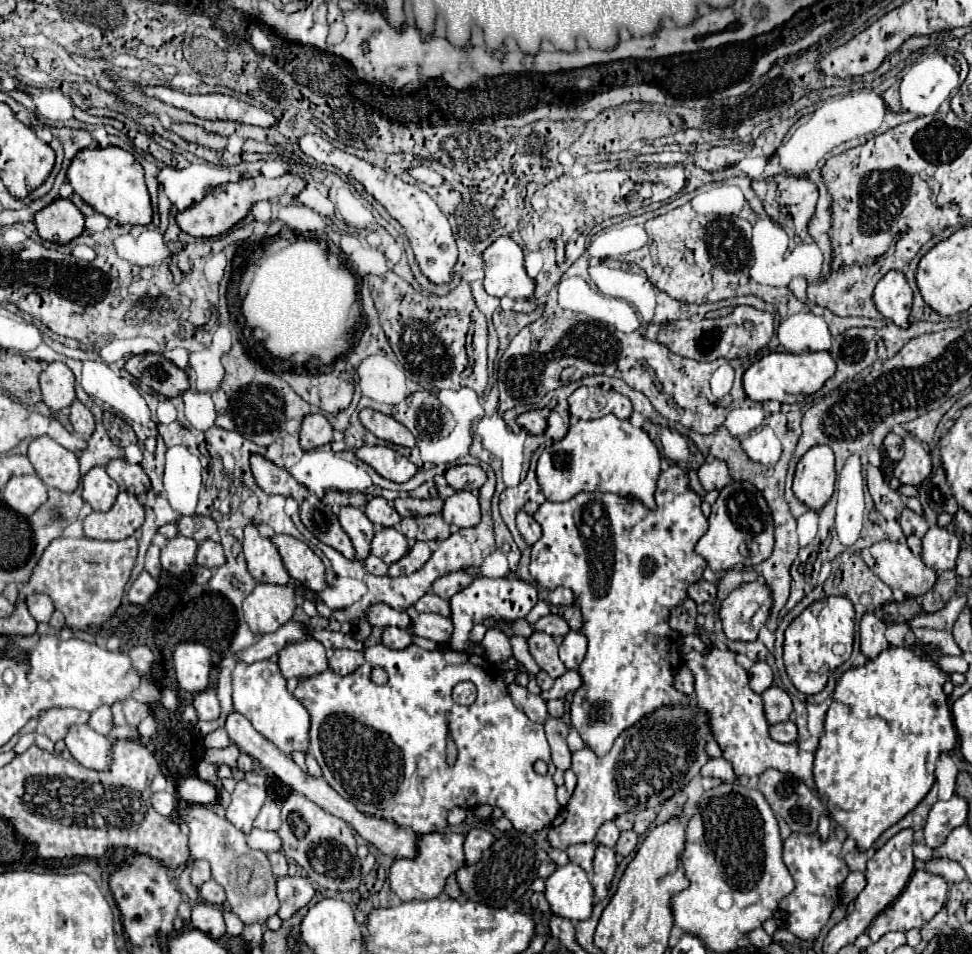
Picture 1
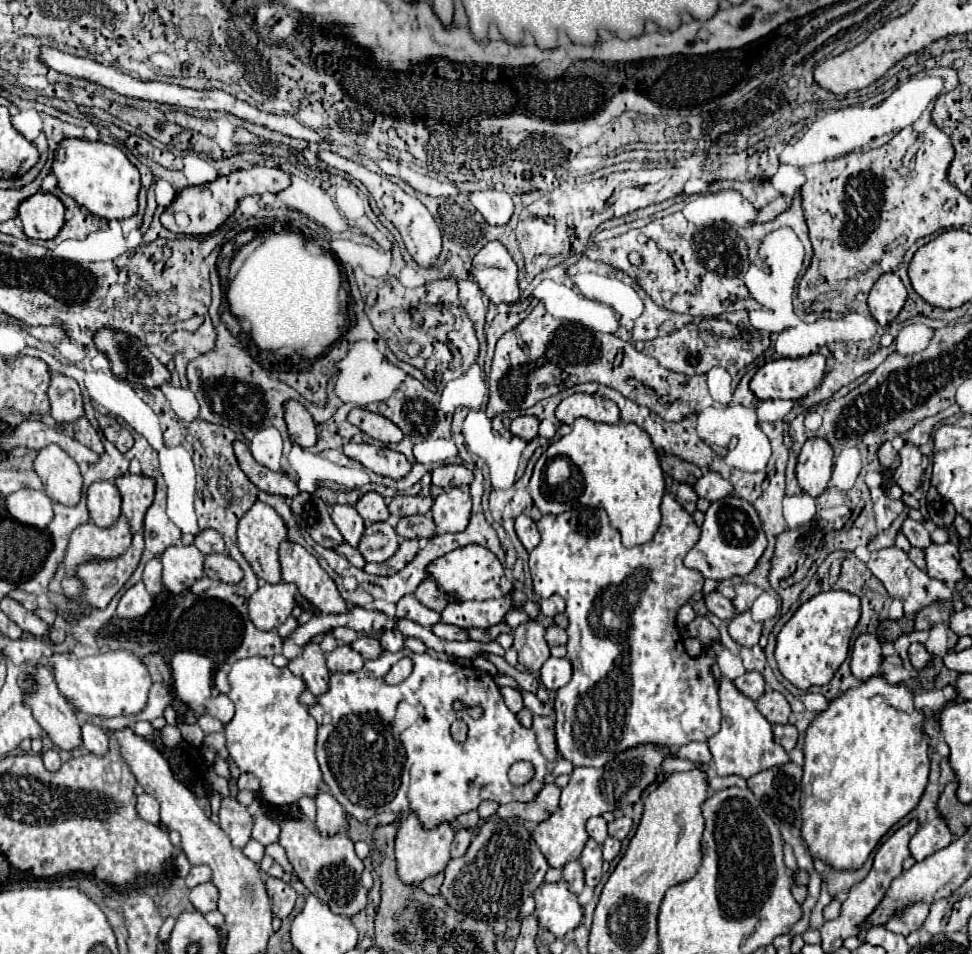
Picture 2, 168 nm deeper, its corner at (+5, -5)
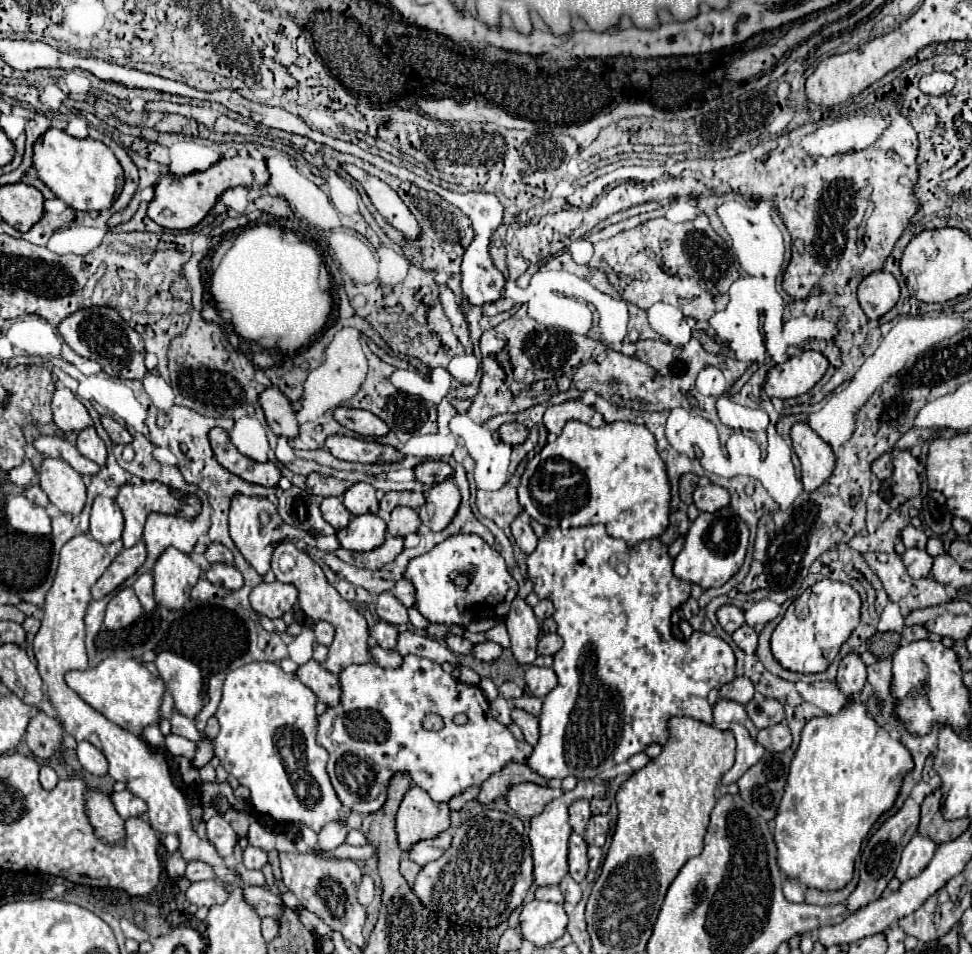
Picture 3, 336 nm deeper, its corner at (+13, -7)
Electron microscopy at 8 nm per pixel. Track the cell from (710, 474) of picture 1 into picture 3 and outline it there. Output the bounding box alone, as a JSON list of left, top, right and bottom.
[693,484,729,512]

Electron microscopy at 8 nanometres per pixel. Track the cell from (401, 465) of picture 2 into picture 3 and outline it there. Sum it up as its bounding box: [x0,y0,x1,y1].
[325,436,403,464]

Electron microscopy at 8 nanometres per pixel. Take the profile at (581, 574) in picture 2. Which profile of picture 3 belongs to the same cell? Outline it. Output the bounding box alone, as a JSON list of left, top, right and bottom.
[527,524,735,780]

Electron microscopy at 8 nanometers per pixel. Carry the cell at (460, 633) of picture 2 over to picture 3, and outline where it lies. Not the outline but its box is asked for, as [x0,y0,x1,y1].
[445,634,473,654]

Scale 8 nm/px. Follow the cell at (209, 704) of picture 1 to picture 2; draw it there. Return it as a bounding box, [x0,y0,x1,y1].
[199,714,225,734]

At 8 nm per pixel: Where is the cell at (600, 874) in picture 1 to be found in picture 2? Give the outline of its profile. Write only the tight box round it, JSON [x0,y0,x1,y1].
[579,838,603,888]

